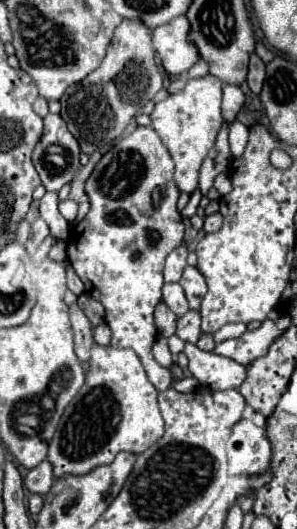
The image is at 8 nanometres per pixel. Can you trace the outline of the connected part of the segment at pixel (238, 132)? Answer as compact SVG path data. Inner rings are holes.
M234 121L230 125L230 151L232 157L240 157L244 153L244 147L248 143L248 127L240 121Z

